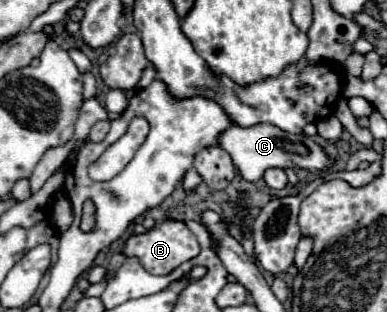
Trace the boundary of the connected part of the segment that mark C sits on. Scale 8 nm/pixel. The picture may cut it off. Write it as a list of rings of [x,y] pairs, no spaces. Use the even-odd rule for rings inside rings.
[[[232,124],[230,128],[226,128],[220,134],[218,146],[224,148],[232,156],[240,176],[246,182],[260,180],[264,170],[268,170],[268,168],[288,168],[290,166],[290,168],[304,168],[308,172],[322,172],[322,168],[330,166],[330,158],[322,152],[322,148],[312,138],[308,138],[304,134],[288,134],[272,124],[254,124],[250,128]]]

